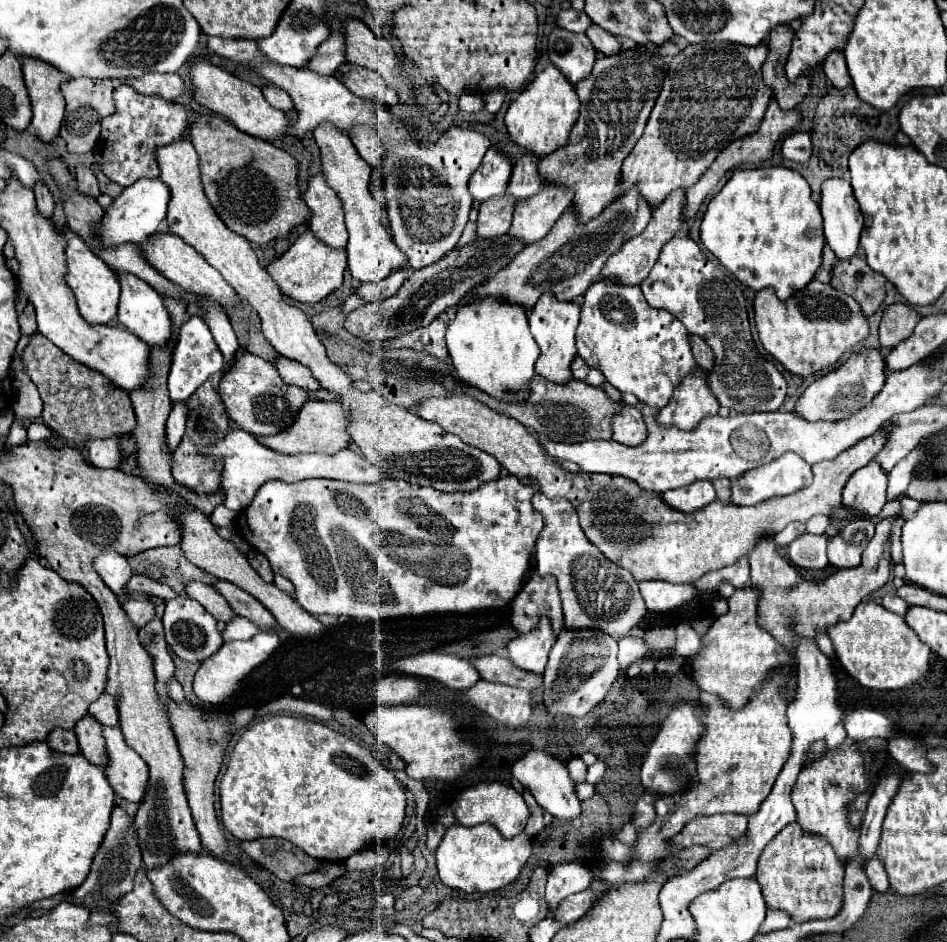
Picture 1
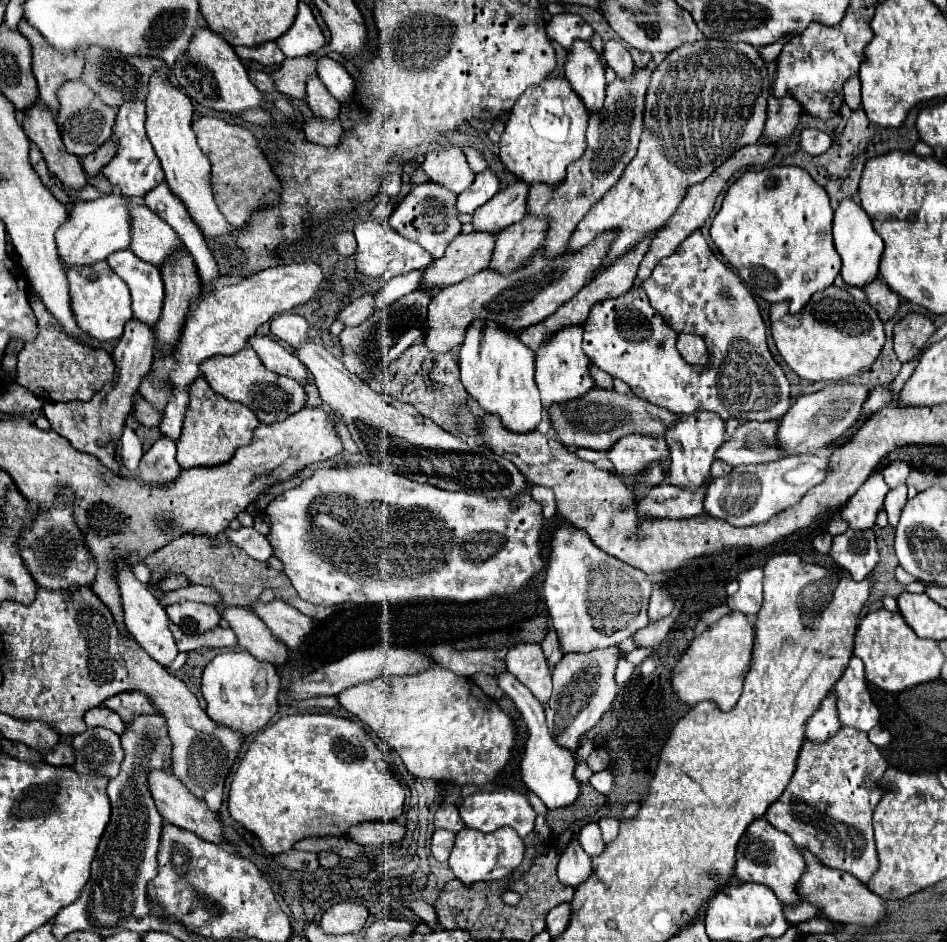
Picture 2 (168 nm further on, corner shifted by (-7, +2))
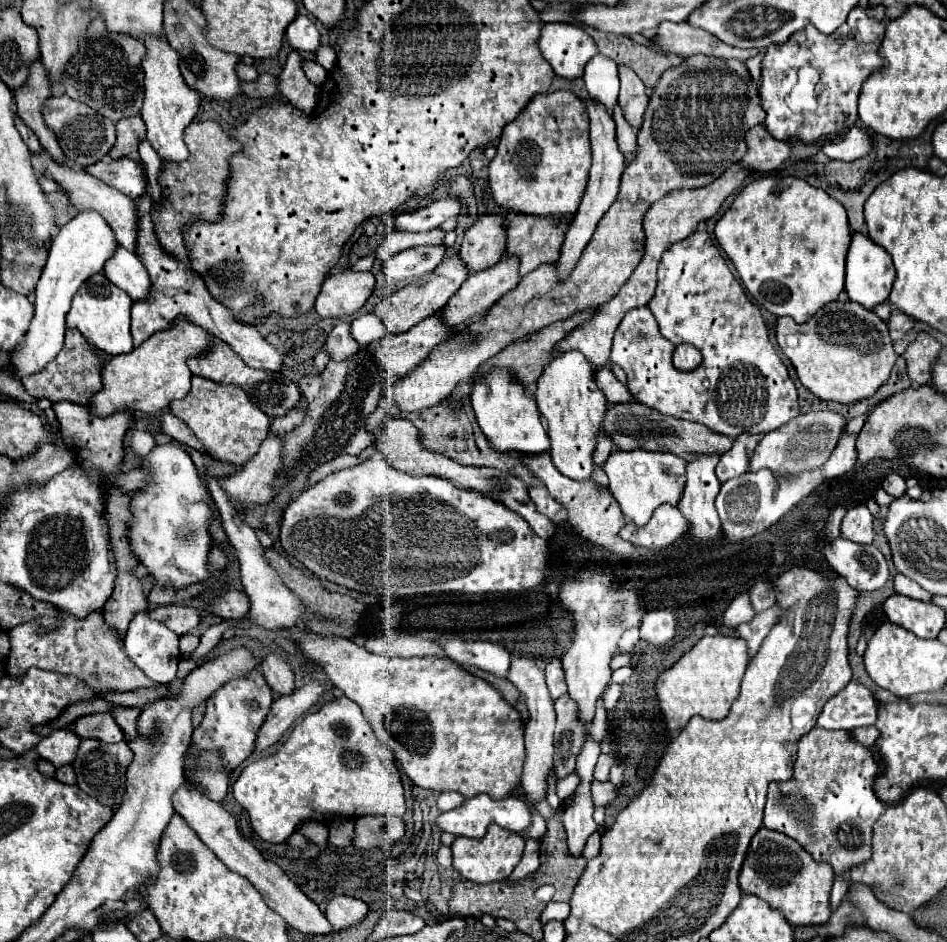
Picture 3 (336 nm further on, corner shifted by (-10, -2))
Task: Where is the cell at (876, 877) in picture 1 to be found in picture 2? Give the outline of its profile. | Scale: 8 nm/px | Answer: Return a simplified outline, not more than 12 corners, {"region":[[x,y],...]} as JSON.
{"region":[[866,732],[804,740],[766,820],[868,882],[888,768]]}

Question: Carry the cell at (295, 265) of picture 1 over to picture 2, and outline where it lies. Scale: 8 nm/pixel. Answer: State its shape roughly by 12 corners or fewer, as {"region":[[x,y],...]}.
{"region":[[310,260],[218,276],[190,304],[178,360],[148,376],[174,388],[202,360],[240,352],[274,314],[316,298]]}

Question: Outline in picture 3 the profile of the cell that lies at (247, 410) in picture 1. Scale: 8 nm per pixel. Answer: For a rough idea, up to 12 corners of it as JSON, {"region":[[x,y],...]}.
{"region":[[217,338],[193,374],[243,388],[269,418],[301,398],[283,374],[253,370]]}

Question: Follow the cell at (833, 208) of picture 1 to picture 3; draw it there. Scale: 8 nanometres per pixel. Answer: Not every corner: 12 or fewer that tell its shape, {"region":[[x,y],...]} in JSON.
{"region":[[853,232],[845,262],[849,300],[869,310],[887,300],[891,256]]}

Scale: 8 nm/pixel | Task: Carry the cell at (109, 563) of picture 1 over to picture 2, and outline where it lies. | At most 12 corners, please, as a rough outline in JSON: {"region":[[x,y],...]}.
{"region":[[130,568],[118,572],[124,624],[164,668],[178,654],[170,620]]}

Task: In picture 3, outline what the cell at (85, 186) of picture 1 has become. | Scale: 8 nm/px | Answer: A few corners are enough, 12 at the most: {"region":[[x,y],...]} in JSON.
{"region":[[139,116],[117,122],[117,142],[109,150],[113,160],[137,156],[145,140]]}

